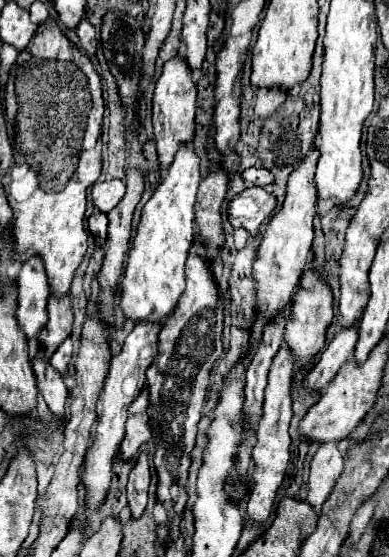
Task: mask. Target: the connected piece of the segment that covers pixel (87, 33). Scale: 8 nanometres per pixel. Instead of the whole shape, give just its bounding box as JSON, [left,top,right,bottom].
[77,19,97,55]

